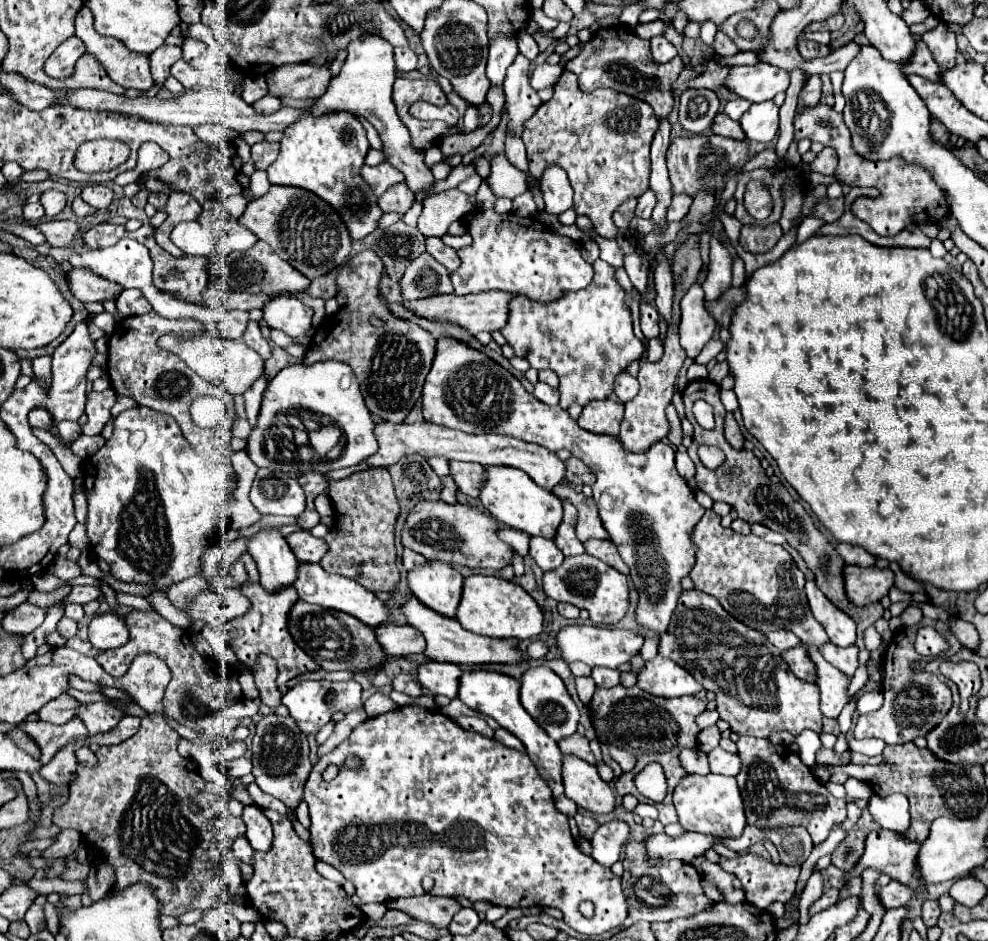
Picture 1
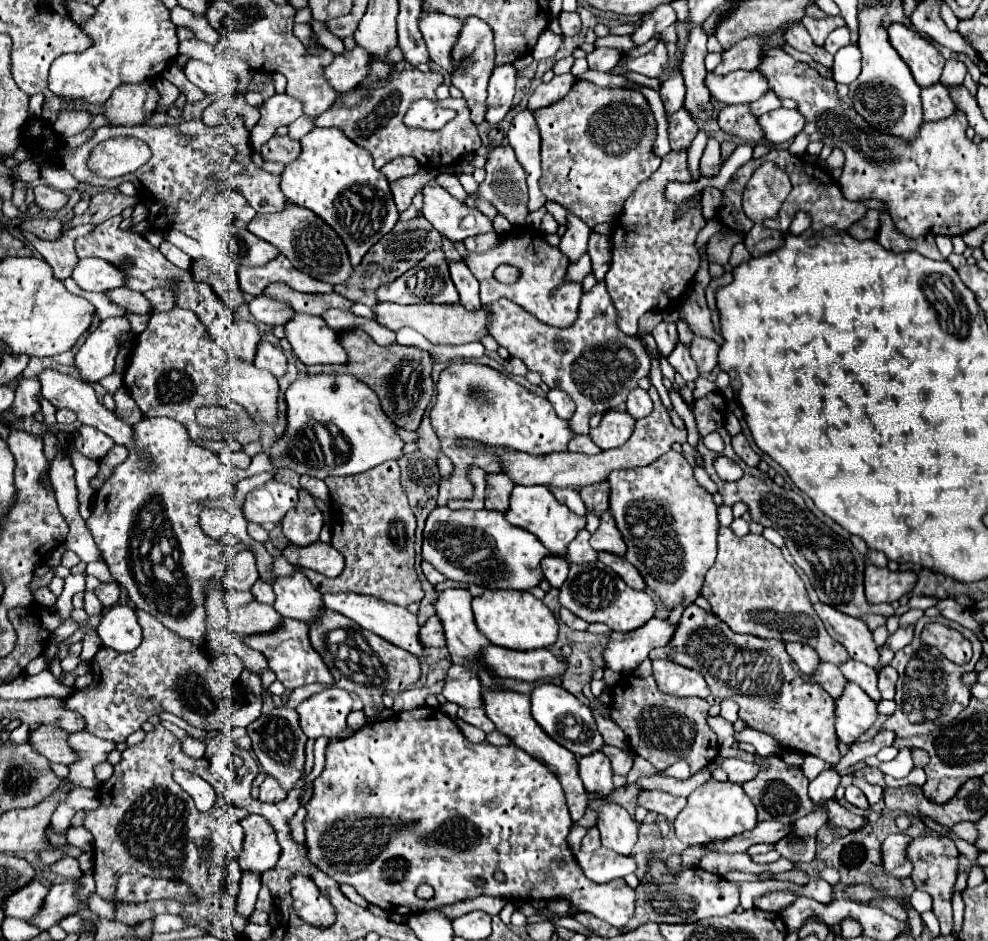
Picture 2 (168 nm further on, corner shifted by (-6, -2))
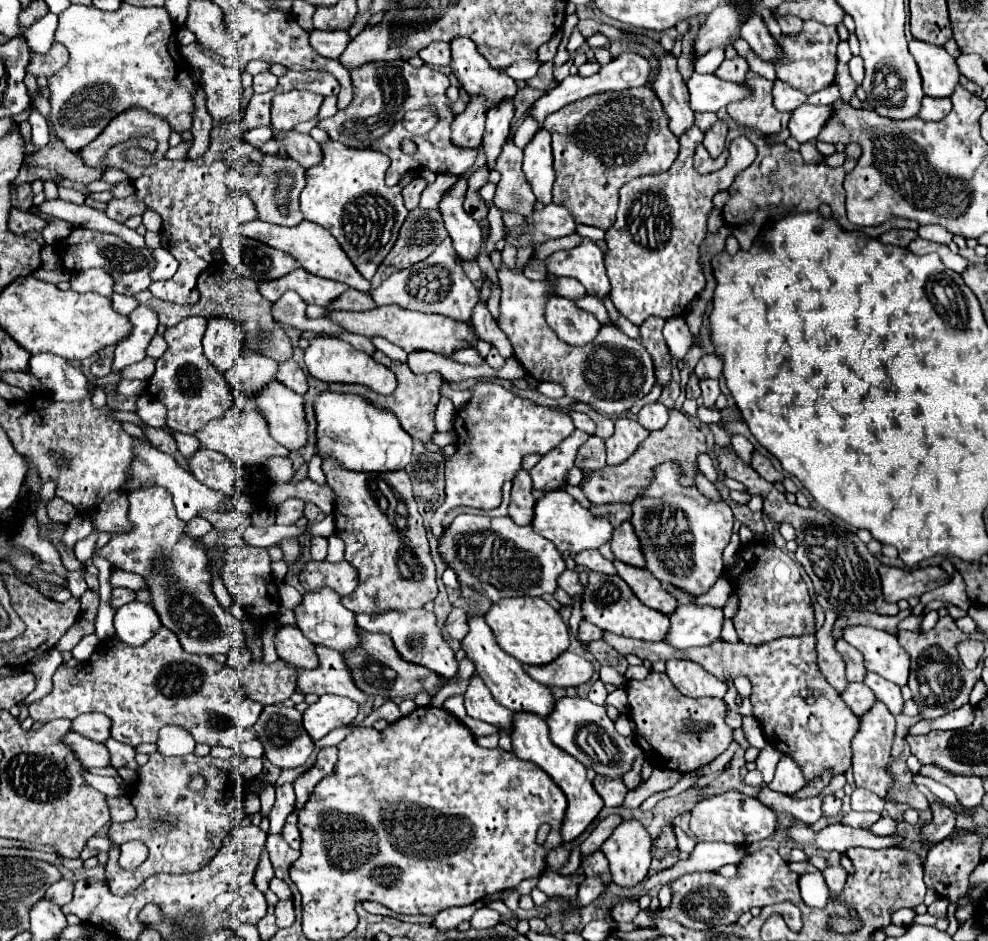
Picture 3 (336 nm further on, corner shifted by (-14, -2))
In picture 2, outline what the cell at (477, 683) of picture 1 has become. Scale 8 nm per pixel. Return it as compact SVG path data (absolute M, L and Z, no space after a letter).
M498 690L498 692L484 692L484 710L486 716L496 724L496 730L500 734L504 734L506 738L510 738L510 742L514 746L518 746L520 750L528 752L532 758L540 760L542 764L546 764L550 768L550 772L560 780L564 794L566 794L566 802L568 802L568 810L572 816L572 822L578 822L586 808L588 808L588 794L586 788L578 776L578 762L576 756L572 752L568 752L566 748L562 748L560 744L556 744L534 720L530 714L530 698L514 692L514 690Z

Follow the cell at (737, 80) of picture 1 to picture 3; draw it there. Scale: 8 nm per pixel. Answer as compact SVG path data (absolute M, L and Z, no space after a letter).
M694 74L686 86L694 112L718 112L730 102L744 100L752 92L744 82L726 82L714 74Z

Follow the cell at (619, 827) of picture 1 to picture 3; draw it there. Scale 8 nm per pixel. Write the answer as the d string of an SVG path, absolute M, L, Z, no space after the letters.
M586 876L586 880L578 888L578 908L588 906L592 900L596 900L602 894L602 888L604 888L602 876L594 876L594 878Z

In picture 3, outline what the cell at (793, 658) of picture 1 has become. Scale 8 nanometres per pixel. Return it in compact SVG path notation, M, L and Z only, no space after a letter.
M850 682L846 686L846 690L842 692L842 700L850 706L850 710L856 716L862 716L862 712L866 712L866 708L870 708L870 704L874 704L876 696L874 696L874 692L866 684Z

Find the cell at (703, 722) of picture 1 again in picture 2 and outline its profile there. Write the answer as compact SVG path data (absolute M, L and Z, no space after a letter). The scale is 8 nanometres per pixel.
M724 700L724 702L720 703L721 712L720 715L734 723L734 720L738 719L738 704L736 702L732 702L732 700Z

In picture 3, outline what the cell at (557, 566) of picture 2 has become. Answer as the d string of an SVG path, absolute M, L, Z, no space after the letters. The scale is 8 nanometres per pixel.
M564 570L558 578L558 586L568 594L568 596L576 596L576 594L582 594L584 588L578 580L578 574L574 570Z

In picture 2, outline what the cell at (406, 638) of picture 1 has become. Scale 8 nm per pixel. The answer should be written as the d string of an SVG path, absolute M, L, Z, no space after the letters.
M432 616L422 628L420 628L420 640L426 648L442 648L444 646L444 632L442 632L442 622L438 616Z

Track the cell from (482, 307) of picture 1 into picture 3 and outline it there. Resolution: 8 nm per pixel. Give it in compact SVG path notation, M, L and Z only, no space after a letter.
M396 304L390 306L378 306L374 310L366 310L366 312L346 312L346 310L332 310L328 312L328 316L342 324L348 332L356 332L362 336L382 336L386 340L390 340L392 344L404 348L406 352L412 350L432 350L438 354L450 354L458 348L470 348L476 344L478 336L474 332L474 328L468 322L458 322L452 318L446 318L442 314L424 314L424 312L414 312L414 310L406 310L400 308Z

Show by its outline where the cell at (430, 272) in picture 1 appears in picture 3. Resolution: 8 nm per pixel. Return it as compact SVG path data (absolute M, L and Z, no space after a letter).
M446 238L426 260L414 264L414 268L406 268L402 272L396 272L394 276L386 278L372 292L372 298L374 298L376 306L398 304L402 308L416 310L416 312L444 314L454 320L470 320L470 312L474 308L474 302L478 302L478 290L466 278L466 274L460 266L460 258L454 252L452 240Z

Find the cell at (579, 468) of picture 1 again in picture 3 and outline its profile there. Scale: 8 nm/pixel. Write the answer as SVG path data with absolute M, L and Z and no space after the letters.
M612 502L612 504L592 504L590 512L594 516L602 516L606 518L610 524L618 526L626 520L630 520L630 506L624 502Z

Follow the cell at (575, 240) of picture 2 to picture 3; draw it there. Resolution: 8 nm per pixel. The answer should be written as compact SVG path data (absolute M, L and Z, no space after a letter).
M582 238L572 250L560 250L546 258L546 270L556 276L576 278L588 294L604 298L610 290L610 282L604 268L604 254L594 240Z

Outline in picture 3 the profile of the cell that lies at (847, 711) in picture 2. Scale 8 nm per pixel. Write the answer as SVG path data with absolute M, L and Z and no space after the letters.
M876 700L868 712L860 716L860 728L856 736L852 738L852 768L854 768L854 780L858 788L868 788L880 798L886 796L886 790L890 786L890 774L888 774L888 762L890 762L890 746L894 738L894 716L890 710Z

